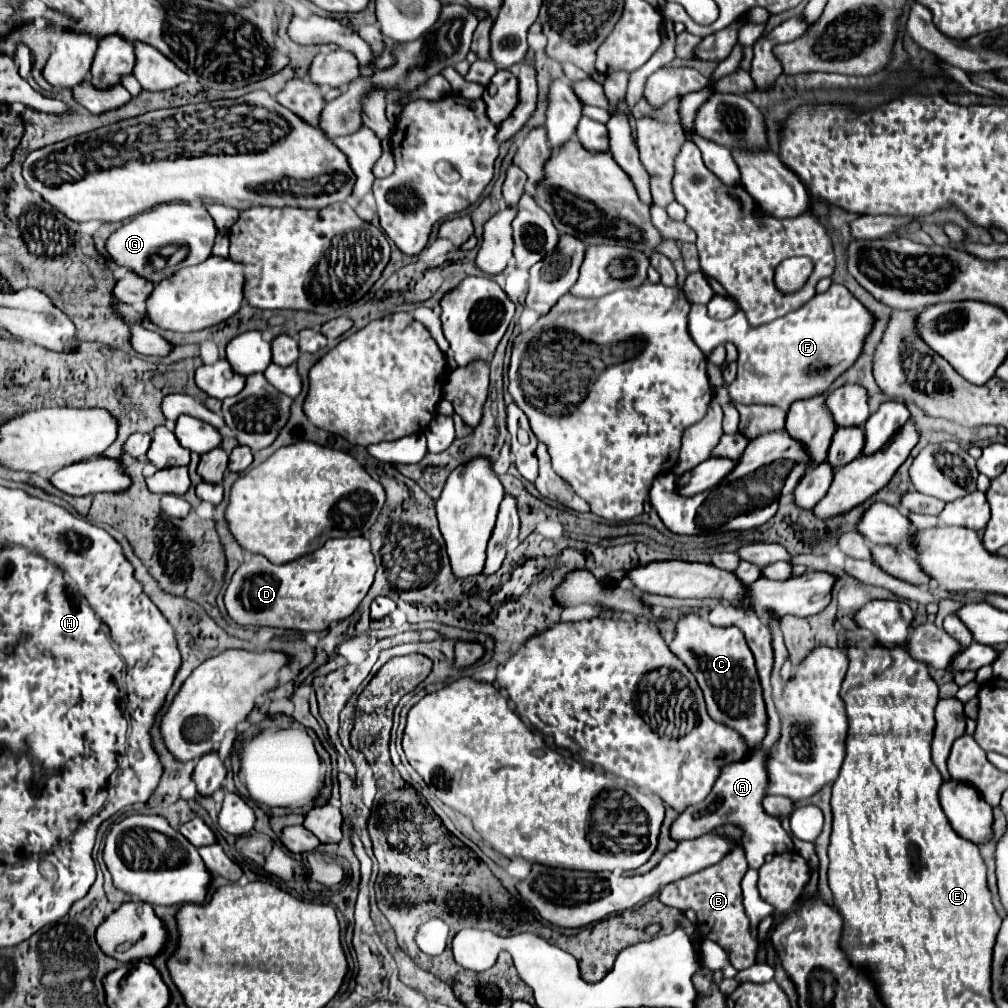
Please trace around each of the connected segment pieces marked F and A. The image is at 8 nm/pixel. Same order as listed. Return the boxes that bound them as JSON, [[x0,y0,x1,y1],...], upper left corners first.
[[682,273,876,411],[672,745,792,869]]

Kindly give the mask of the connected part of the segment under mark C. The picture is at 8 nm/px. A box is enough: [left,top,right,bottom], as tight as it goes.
[670,615,768,745]

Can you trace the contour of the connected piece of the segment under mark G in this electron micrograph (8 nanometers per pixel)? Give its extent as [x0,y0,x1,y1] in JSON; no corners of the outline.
[106,203,218,283]

